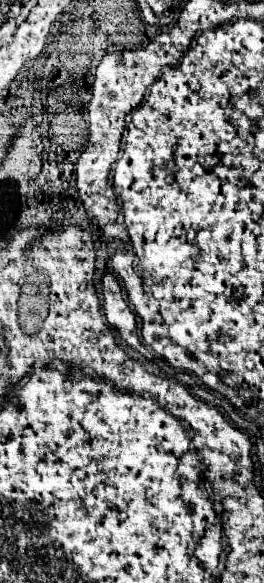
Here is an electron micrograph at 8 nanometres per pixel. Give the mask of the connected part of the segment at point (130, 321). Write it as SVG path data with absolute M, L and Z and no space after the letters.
M106 272L102 278L102 296L104 296L104 314L110 326L114 326L120 334L120 338L134 348L134 336L136 336L136 318L130 306L126 304L122 296L122 288L114 274Z

